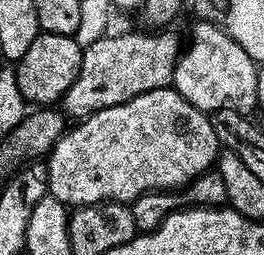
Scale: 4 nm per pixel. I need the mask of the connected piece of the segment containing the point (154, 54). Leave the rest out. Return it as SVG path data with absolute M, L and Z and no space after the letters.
M158 30L154 36L145 36L142 32L122 32L119 36L107 34L91 45L84 48L82 53L82 65L76 82L62 96L60 108L67 117L85 118L91 112L99 112L108 106L120 106L148 90L165 88L174 79L174 68L178 64L180 47L178 40L170 33L170 30Z

